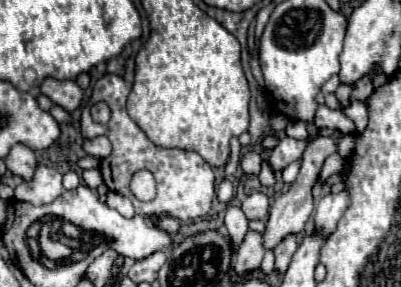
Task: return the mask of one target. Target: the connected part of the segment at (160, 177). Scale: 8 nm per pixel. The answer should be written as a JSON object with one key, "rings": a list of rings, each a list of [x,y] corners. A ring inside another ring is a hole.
{"rings":[[[105,74],[103,78],[99,78],[93,86],[93,94],[87,102],[87,106],[83,108],[81,114],[81,132],[85,138],[95,138],[95,136],[107,136],[113,152],[109,158],[101,160],[101,174],[103,180],[107,184],[109,190],[125,194],[127,198],[131,198],[135,212],[141,216],[171,216],[171,218],[179,218],[179,220],[193,220],[199,216],[205,216],[211,208],[211,202],[215,200],[215,176],[211,166],[197,154],[197,152],[185,152],[185,150],[163,150],[157,148],[147,136],[145,132],[129,118],[127,110],[125,110],[125,102],[129,96],[129,86],[125,84],[125,80],[121,76],[115,74]],[[97,102],[107,102],[107,106],[111,108],[111,118],[107,124],[97,124],[91,120],[91,106]],[[147,168],[151,170],[151,174],[157,180],[157,196],[153,202],[137,202],[129,182],[133,178],[133,172]]]}

